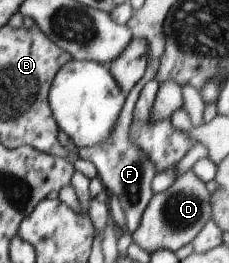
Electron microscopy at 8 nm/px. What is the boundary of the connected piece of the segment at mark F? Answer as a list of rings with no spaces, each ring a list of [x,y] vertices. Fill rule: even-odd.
[[[147,53],[147,62],[145,72],[139,79],[139,82],[129,90],[127,98],[125,98],[125,104],[121,106],[121,112],[117,116],[117,122],[113,126],[113,132],[111,136],[101,142],[101,144],[91,144],[91,148],[79,147],[79,159],[85,159],[90,162],[97,171],[97,177],[99,177],[102,183],[103,189],[109,193],[114,194],[119,202],[119,208],[123,210],[123,218],[125,218],[125,230],[129,234],[133,234],[139,226],[142,212],[147,206],[147,202],[153,193],[149,185],[151,180],[155,176],[155,166],[149,162],[149,158],[135,146],[131,144],[129,140],[129,124],[131,124],[131,112],[133,112],[133,106],[135,106],[135,100],[137,100],[137,94],[139,94],[139,87],[143,84],[147,84],[149,80],[153,79],[153,68],[151,68],[151,56]]]

